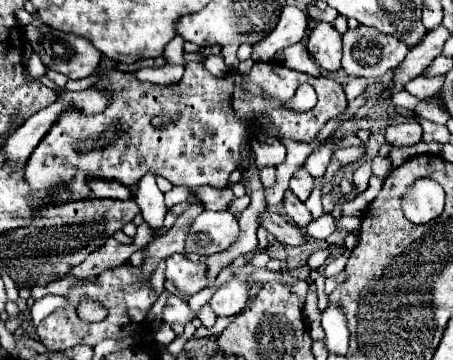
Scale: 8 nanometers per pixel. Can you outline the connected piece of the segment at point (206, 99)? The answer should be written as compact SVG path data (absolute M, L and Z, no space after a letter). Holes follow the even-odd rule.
M188 62L182 80L178 84L170 84L170 86L158 86L158 84L150 84L150 82L140 82L130 72L104 70L100 74L100 78L94 82L94 88L104 88L104 94L106 94L106 90L109 92L110 96L108 96L106 110L100 112L100 114L82 114L82 110L78 110L74 106L68 106L68 110L64 110L58 116L58 120L54 122L54 126L50 128L46 138L42 138L40 146L32 152L30 160L26 162L24 178L26 178L26 184L30 186L30 194L46 192L48 194L46 198L48 198L50 204L64 204L64 202L70 202L70 200L86 200L86 198L90 198L92 190L88 186L88 180L92 180L92 178L116 180L116 182L120 182L124 186L134 186L134 184L140 182L142 176L158 174L158 176L168 178L172 184L184 184L184 186L210 184L214 188L226 188L230 184L230 174L236 168L242 166L242 170L248 170L248 166L250 166L252 150L248 150L246 158L242 158L242 146L250 144L252 130L254 130L256 122L266 120L266 122L274 124L274 128L278 130L278 138L280 140L294 140L294 142L310 144L318 136L322 126L330 118L336 118L338 114L342 114L346 110L346 106L348 106L344 90L342 90L342 86L336 80L324 78L324 76L314 78L314 76L308 76L304 72L298 72L298 70L290 70L290 68L286 68L284 64L278 64L278 62L256 62L254 68L248 74L228 72L228 76L222 76L222 78L212 76L198 62ZM302 82L310 82L314 86L316 94L318 94L318 104L312 110L308 110L308 112L294 112L290 108L274 108L264 98L254 96L248 90L250 84L256 84L262 90L268 90L268 94L272 94L278 102L286 104L286 102L292 100L296 88ZM162 112L178 114L178 122L170 124L164 130L156 130L156 128L152 128L150 120L152 120L152 116L162 114ZM118 120L124 122L124 126L128 126L126 138L122 136L118 142L114 142L110 146L104 146L104 150L102 150L102 140L100 138L98 138L98 144L92 144L94 148L86 148L86 150L76 150L74 148L76 140L82 138L82 140L90 142L90 138L96 138L96 136L100 136L102 130L106 130L108 122L118 122Z

